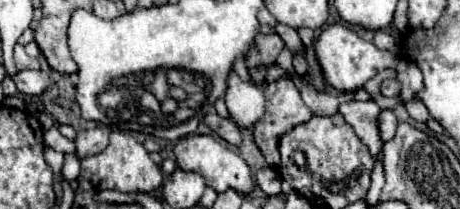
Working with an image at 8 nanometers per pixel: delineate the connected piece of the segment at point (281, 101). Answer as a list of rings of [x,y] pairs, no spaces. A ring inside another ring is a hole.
[[[278,79],[274,83],[266,83],[264,85],[264,95],[266,95],[266,113],[264,117],[256,123],[254,127],[254,141],[260,147],[262,155],[266,157],[266,163],[270,167],[278,167],[280,163],[280,151],[278,151],[278,137],[282,133],[286,133],[290,127],[298,125],[298,123],[306,123],[312,117],[312,111],[306,107],[306,103],[302,101],[302,95],[298,91],[298,87],[292,83],[292,79]]]

